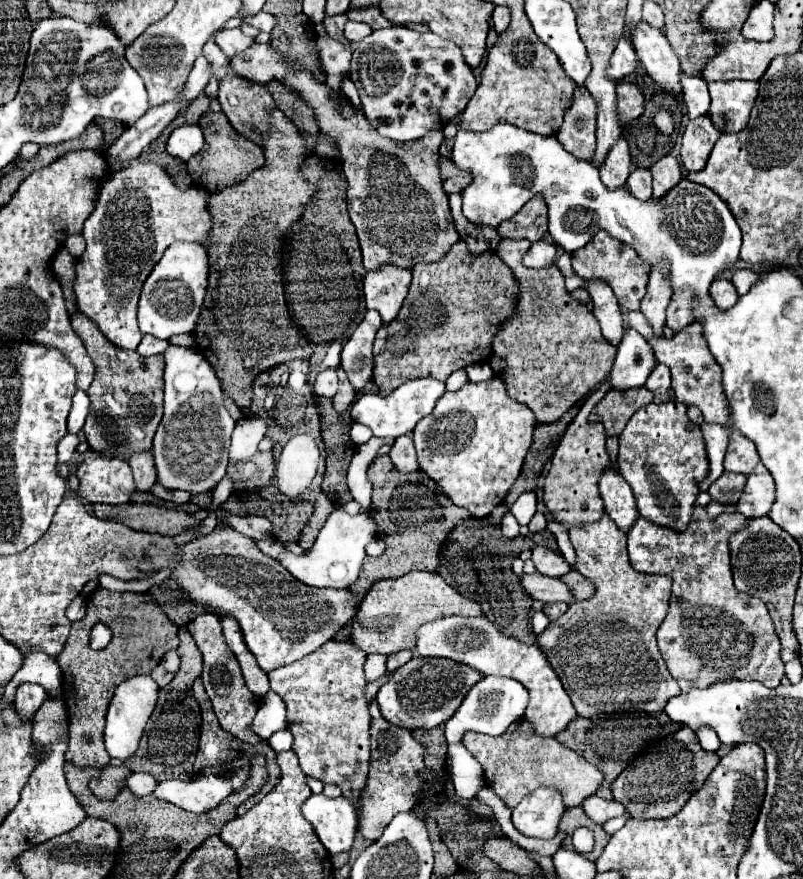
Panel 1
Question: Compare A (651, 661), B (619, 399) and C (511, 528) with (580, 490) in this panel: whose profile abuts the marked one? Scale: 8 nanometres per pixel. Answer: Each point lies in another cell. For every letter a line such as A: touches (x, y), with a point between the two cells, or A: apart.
A: touches (587, 522)
B: touches (601, 399)
C: apart

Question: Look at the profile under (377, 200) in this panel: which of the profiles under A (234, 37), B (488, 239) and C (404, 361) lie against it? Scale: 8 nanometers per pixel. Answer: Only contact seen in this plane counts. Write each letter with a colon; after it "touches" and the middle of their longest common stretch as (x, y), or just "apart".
A: touches (243, 50)
B: touches (452, 217)
C: touches (439, 259)

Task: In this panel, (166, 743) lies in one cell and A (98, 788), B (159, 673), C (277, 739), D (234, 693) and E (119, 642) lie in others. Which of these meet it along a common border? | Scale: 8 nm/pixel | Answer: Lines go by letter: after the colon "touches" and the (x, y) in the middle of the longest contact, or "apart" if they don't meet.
A: touches (127, 768)
B: touches (167, 683)
C: apart
D: touches (197, 648)
E: touches (178, 637)

